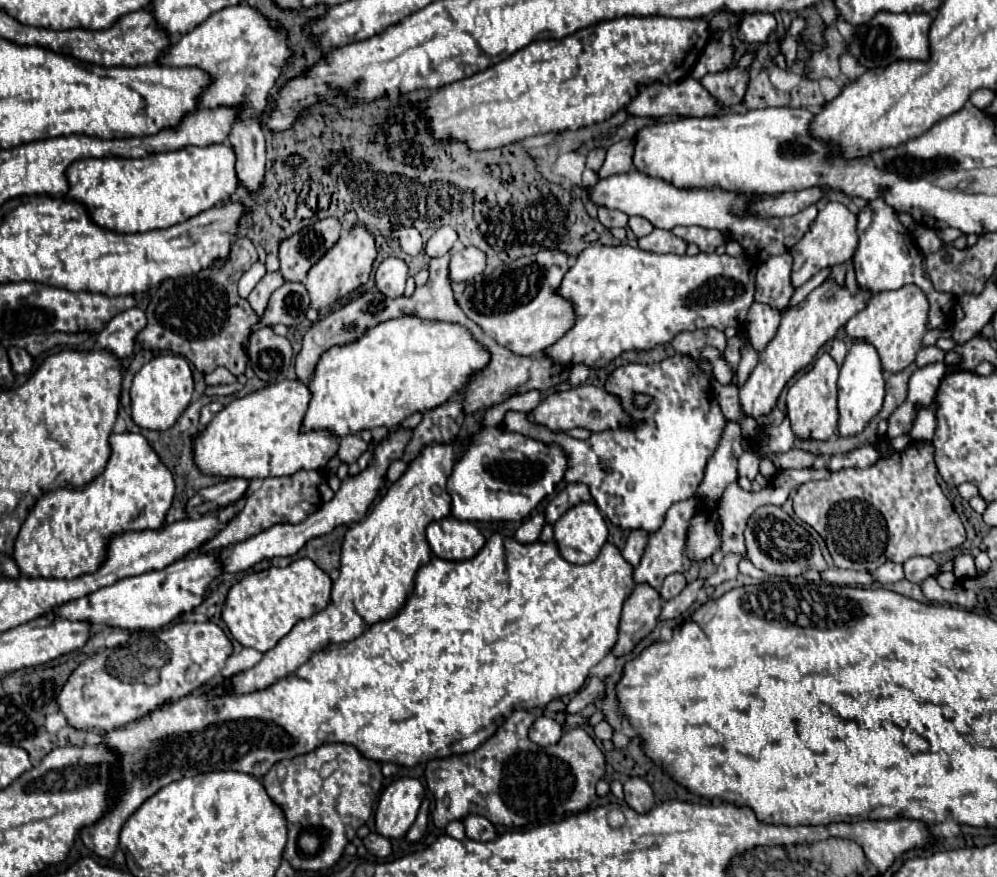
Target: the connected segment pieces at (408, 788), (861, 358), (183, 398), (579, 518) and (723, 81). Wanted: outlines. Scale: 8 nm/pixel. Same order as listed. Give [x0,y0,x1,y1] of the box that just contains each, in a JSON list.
[[376,779,424,839],[838,341,884,437],[130,355,194,431],[554,503,608,563],[700,49,756,107]]

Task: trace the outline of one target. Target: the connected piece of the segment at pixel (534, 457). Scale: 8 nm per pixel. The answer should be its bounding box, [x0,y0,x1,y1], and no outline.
[448,427,568,521]

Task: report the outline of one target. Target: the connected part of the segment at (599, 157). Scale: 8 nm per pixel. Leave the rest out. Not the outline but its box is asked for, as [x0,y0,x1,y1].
[586,149,604,173]

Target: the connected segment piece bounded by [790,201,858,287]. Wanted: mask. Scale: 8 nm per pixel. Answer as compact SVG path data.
M838 201L826 203L824 209L820 209L814 227L804 235L800 243L796 243L790 253L794 257L794 267L792 267L792 285L800 287L804 285L812 275L816 275L820 269L844 263L856 255L858 249L858 233L856 233L856 223L858 215L852 213L846 205Z

